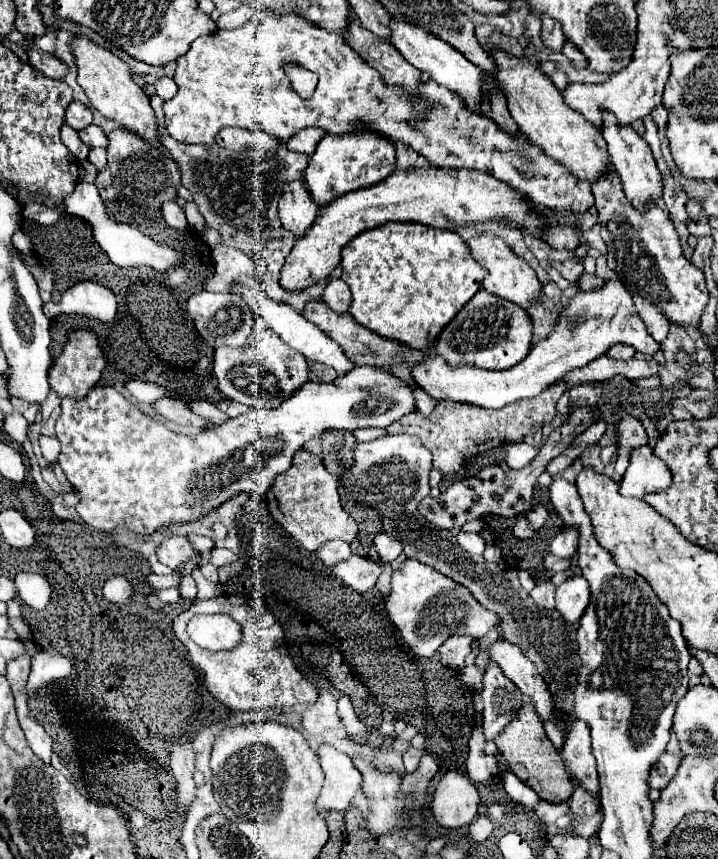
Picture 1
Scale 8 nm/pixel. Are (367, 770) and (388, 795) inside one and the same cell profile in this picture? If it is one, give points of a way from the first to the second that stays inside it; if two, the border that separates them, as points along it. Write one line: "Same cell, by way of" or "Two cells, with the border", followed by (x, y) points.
Same cell, by way of (381, 783)

